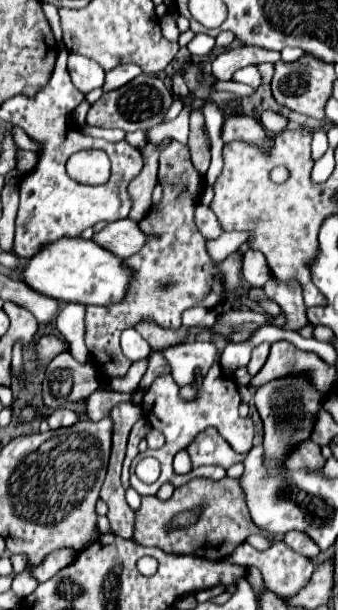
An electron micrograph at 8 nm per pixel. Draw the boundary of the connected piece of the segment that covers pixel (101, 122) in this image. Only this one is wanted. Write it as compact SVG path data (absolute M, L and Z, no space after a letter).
M143 73L143 75L135 77L135 81L129 81L127 85L111 91L111 93L103 93L101 99L91 105L91 109L87 113L87 125L103 127L103 129L119 127L123 131L149 129L153 125L159 125L165 119L171 103L173 103L173 95L165 87L165 83L155 75Z

